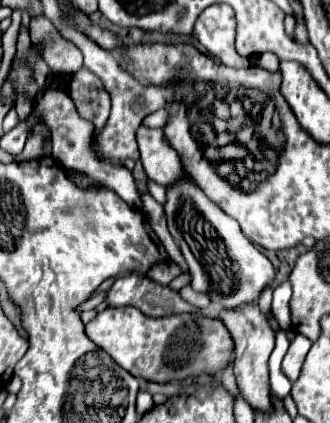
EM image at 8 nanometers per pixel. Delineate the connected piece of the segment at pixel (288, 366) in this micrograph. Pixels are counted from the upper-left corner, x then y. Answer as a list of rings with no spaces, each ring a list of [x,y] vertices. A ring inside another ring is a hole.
[[[295,334],[295,338],[289,342],[289,350],[281,362],[281,370],[289,380],[297,380],[309,348],[311,348],[311,340],[305,338],[303,334]]]

